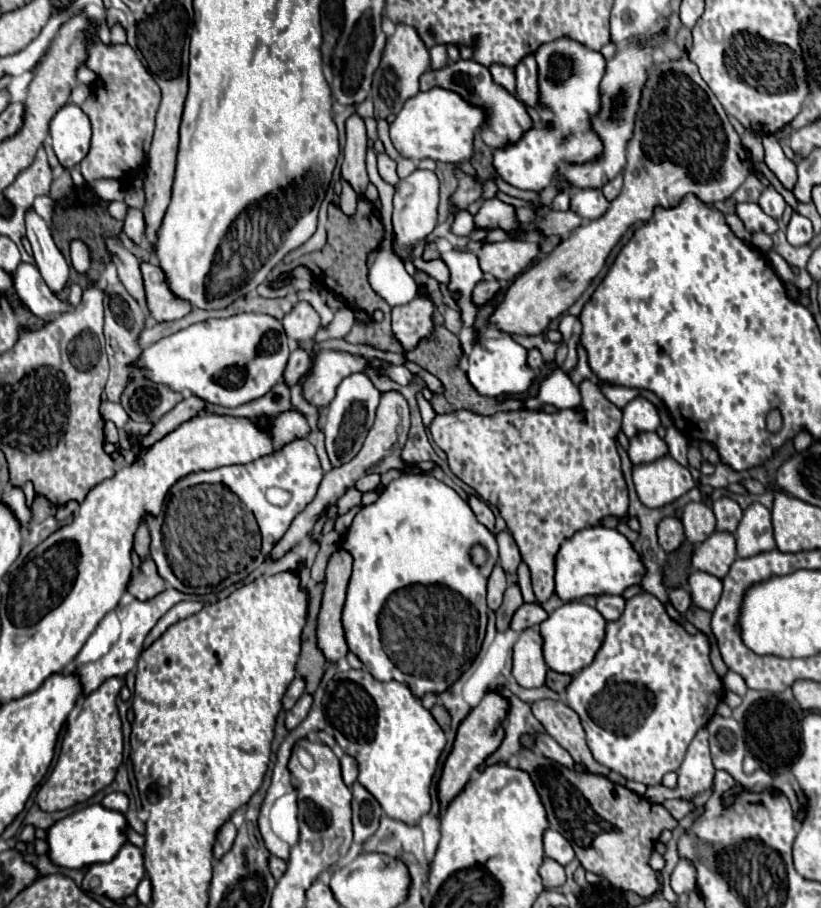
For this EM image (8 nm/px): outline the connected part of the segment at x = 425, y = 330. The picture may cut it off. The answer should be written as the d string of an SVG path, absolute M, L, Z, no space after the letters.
M418 299L392 309L392 331L402 347L414 349L422 335L430 335L432 325L432 301Z

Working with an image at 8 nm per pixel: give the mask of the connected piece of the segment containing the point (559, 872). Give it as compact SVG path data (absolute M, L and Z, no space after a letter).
M550 857L544 859L544 863L542 863L542 867L540 867L540 877L542 877L546 889L560 887L560 885L564 885L564 881L566 881L564 867L562 867L560 863L556 863L554 859L550 859Z

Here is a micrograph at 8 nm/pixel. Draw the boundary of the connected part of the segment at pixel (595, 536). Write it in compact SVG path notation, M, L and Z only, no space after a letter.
M588 527L574 533L560 545L556 553L556 595L568 603L584 595L622 595L630 585L638 585L646 569L632 549L630 541L616 529L606 527Z

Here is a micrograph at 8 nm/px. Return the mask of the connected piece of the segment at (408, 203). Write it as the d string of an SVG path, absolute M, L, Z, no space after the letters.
M416 169L406 179L400 179L394 189L396 189L396 193L394 193L394 215L392 215L394 233L396 233L394 251L404 257L404 255L410 253L410 249L416 243L424 241L426 235L436 225L436 217L438 217L438 177L436 177L434 171Z

